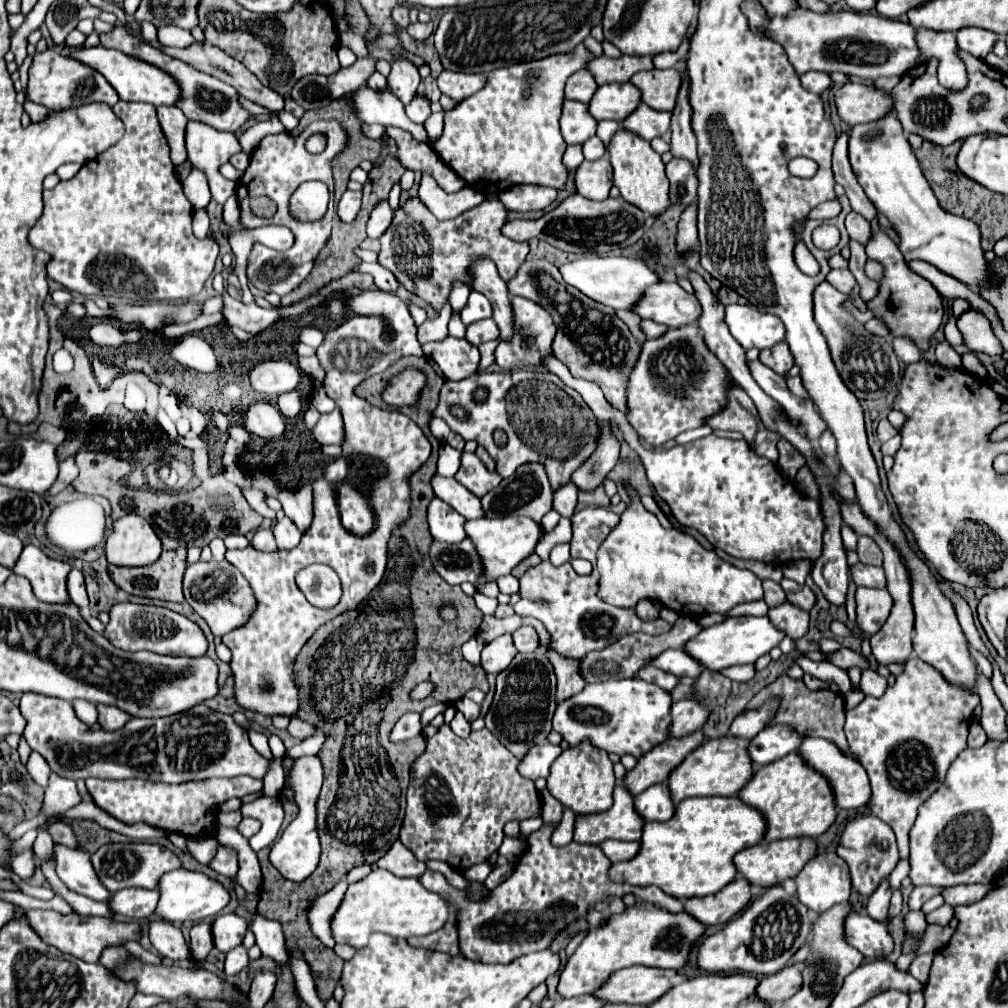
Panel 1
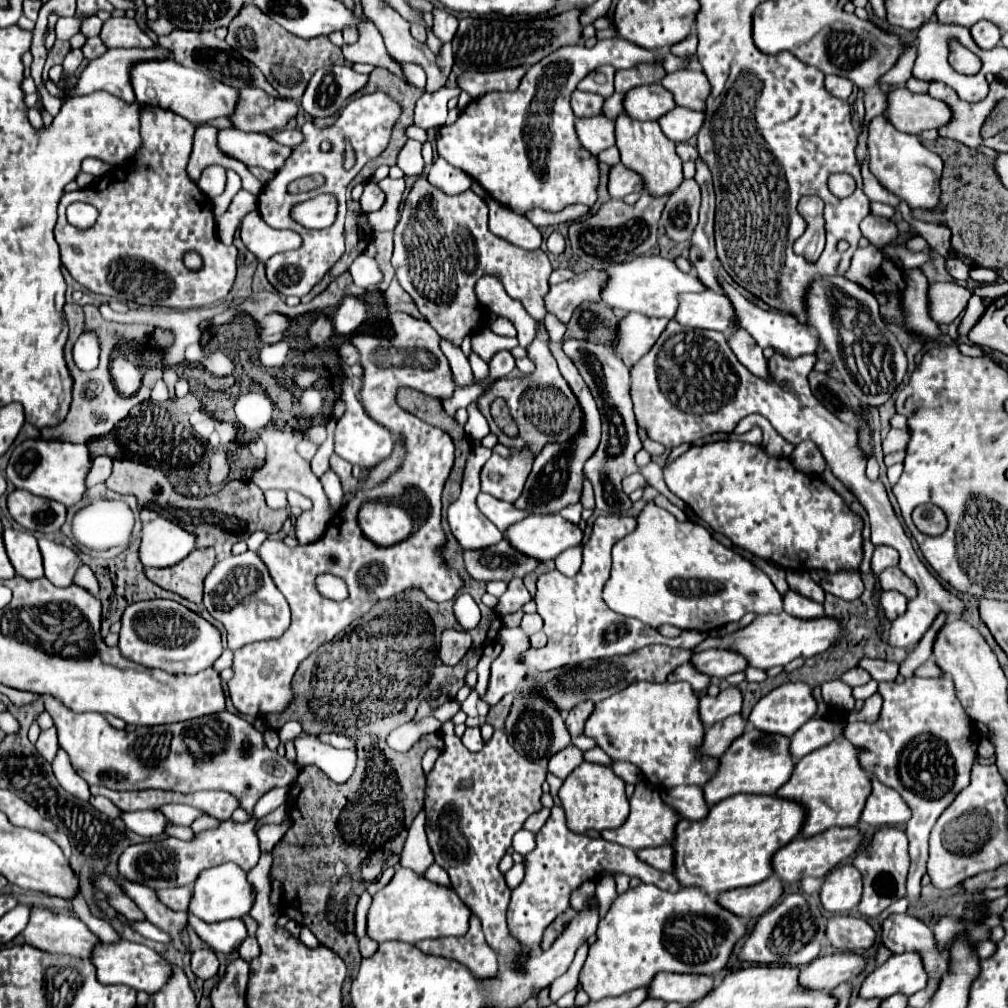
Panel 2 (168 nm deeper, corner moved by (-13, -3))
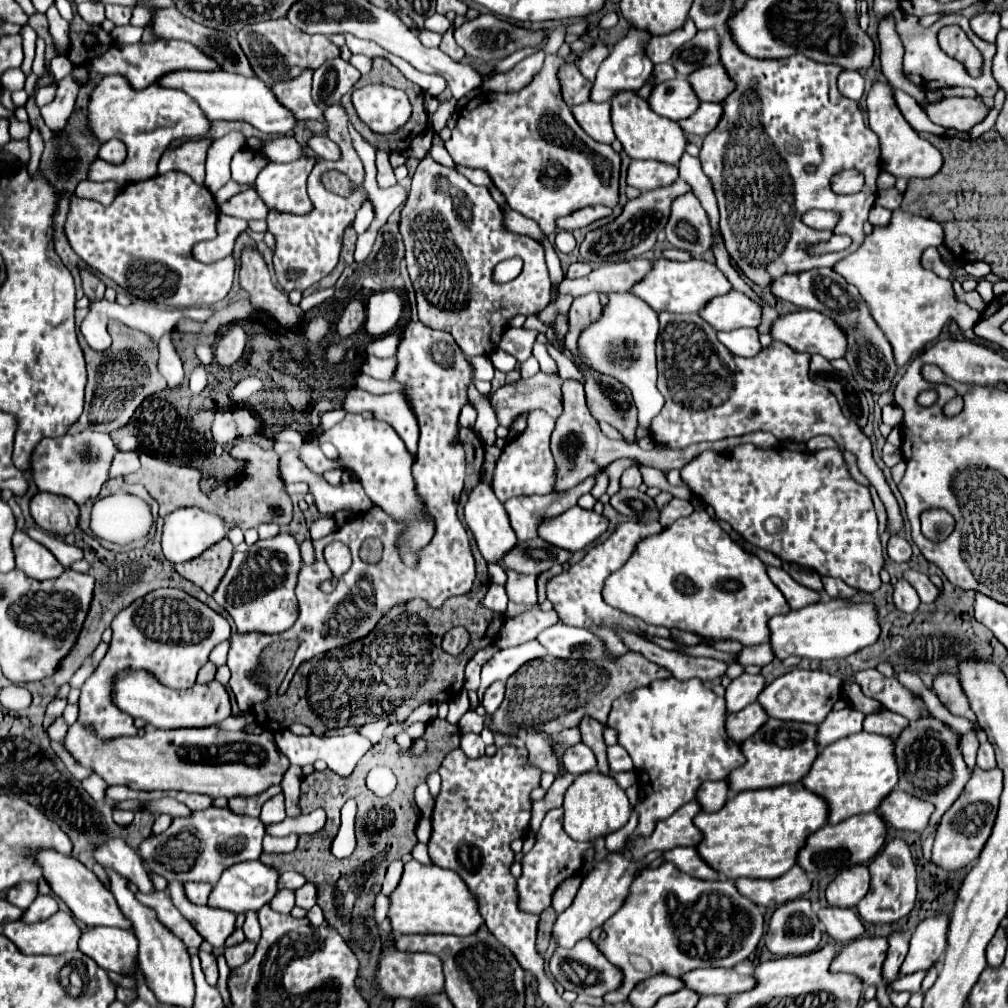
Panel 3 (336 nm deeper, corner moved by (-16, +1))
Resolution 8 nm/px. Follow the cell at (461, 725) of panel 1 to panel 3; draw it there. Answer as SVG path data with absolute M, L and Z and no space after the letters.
M466 733L466 735L462 735L462 743L460 743L460 747L464 749L464 753L468 755L468 757L472 757L472 759L476 759L476 757L482 757L484 755L484 741L480 739L480 735L476 735L476 733Z

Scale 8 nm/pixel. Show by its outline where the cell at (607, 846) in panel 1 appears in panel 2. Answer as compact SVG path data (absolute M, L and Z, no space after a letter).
M665 845L661 849L643 849L637 855L641 857L641 861L653 865L659 871L673 873L673 869L675 869L675 849L671 845Z

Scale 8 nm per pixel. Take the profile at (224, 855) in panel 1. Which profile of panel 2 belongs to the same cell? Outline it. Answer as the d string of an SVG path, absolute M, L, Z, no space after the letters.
M233 819L221 821L219 827L195 833L191 841L181 841L175 837L163 837L159 841L145 841L131 845L125 849L119 861L119 875L129 877L129 881L137 881L141 885L149 885L151 889L169 889L179 885L193 885L201 871L217 867L221 863L233 861L241 869L249 871L259 861L259 841L255 833L255 821L237 823Z

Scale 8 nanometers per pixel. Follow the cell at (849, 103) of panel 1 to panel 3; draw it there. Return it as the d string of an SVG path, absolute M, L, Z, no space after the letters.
M948 97L940 101L930 101L924 105L928 119L944 129L970 129L988 115L990 105L984 99L960 99Z

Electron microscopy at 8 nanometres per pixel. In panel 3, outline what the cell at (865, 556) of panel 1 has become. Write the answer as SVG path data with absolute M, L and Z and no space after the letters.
M890 537L886 551L888 551L888 557L892 561L896 561L896 563L908 561L910 555L912 555L912 549L910 549L910 545L908 545L908 541L904 537Z

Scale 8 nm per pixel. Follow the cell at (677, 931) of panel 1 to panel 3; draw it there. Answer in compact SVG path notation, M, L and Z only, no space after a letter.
M662 863L656 869L644 869L634 879L624 905L604 923L606 939L596 943L604 957L622 973L620 987L612 993L606 993L602 999L604 1003L612 1005L626 1001L636 983L656 973L672 973L672 977L678 977L698 967L734 967L756 949L762 931L764 913L758 905L752 905L752 901L736 891L734 881L702 881L678 871L672 863Z

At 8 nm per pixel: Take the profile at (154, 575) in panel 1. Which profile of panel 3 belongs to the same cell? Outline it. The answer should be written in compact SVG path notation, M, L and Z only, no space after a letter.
M224 537L216 545L208 547L200 557L180 563L180 565L174 565L174 569L184 579L192 581L196 587L200 587L208 595L212 595L230 565L230 557L232 557L232 545Z

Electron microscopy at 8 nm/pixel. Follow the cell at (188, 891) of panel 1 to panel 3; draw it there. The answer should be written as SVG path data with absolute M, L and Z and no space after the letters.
M248 861L240 865L232 865L224 869L220 875L220 881L212 887L212 893L208 897L208 907L212 909L228 909L232 913L246 913L246 911L258 911L262 905L266 905L276 895L276 883L280 873L262 865L260 861Z

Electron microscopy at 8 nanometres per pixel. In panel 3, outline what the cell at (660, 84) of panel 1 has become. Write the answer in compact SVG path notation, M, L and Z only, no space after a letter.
M720 63L698 69L696 73L690 73L686 81L690 81L700 101L710 101L710 103L722 103L724 97L734 89L734 83L730 81L730 77L726 75Z

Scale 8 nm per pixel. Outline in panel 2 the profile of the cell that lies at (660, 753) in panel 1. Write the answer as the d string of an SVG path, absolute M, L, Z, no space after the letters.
M733 715L727 717L725 721L711 725L705 733L701 753L709 753L711 757L721 757L721 753L727 751L727 747L745 731L745 727L747 719L743 719L743 715Z

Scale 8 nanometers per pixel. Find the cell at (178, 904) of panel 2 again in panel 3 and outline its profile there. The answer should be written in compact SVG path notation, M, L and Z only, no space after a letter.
M192 881L184 883L184 893L194 905L206 905L210 889L212 889L210 883L192 883Z

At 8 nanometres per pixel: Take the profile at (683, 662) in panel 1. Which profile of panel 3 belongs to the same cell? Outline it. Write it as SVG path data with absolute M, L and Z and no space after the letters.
M762 643L762 645L742 647L742 651L738 651L734 655L734 659L742 667L746 667L746 665L760 665L760 667L764 667L764 665L768 665L774 659L774 655L772 655L770 643Z

